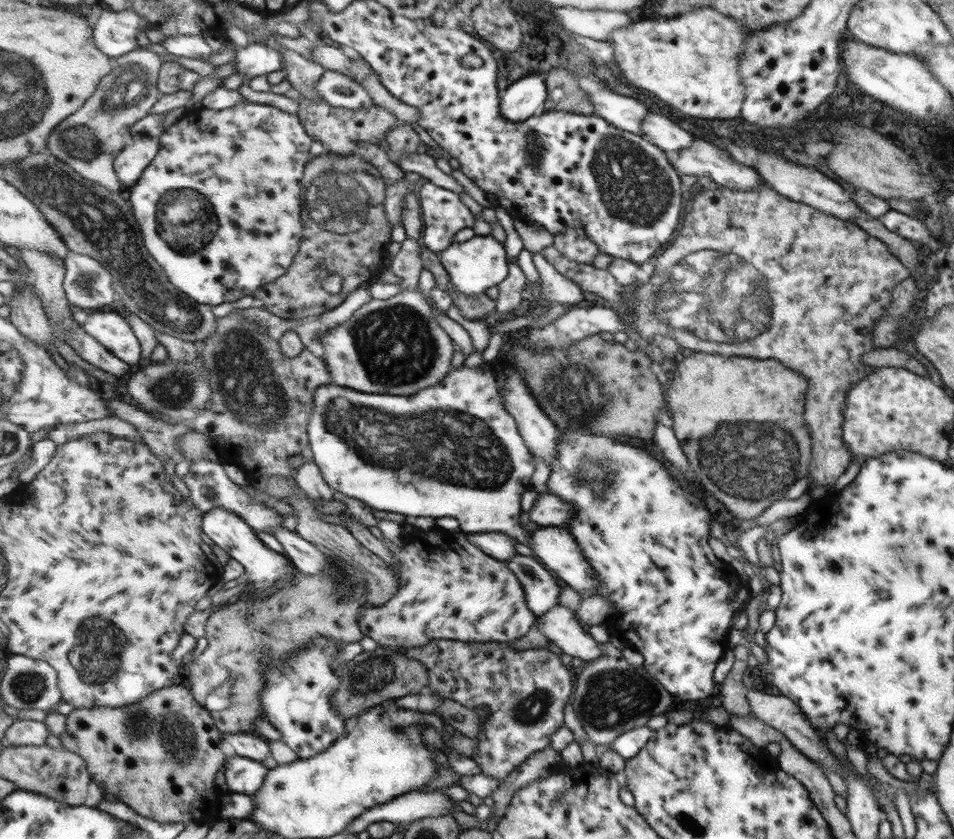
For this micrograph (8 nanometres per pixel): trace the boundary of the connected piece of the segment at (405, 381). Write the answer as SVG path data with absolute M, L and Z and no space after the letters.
M405 290L386 300L372 299L361 306L349 320L324 333L321 336L321 342L323 342L323 348L325 349L325 354L322 354L322 357L328 363L328 366L330 366L332 376L335 378L335 384L345 387L350 386L350 388L356 388L356 390L364 390L366 394L408 394L410 396L410 394L414 394L414 392L418 392L422 388L428 388L442 381L446 377L446 374L448 374L448 370L450 370L450 358L454 354L454 348L452 348L453 340L450 340L450 336L438 324L438 320L436 320L432 313L429 301L424 293L417 290Z

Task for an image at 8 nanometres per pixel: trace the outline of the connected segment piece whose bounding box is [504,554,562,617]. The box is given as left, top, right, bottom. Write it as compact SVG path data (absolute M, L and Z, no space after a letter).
M517 554L510 560L504 560L510 570L519 578L526 591L526 600L530 611L537 617L548 613L552 607L559 604L561 582L536 558Z

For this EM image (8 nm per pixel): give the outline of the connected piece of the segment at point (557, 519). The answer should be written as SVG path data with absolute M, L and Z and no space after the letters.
M550 493L539 494L539 498L535 502L533 508L528 512L530 522L533 522L540 527L550 527L557 525L565 525L575 517L575 512L572 511L570 504L563 503L558 496Z

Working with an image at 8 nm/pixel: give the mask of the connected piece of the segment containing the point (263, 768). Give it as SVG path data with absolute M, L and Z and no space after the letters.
M230 753L226 766L226 790L234 793L258 794L271 772L266 763L233 753Z

